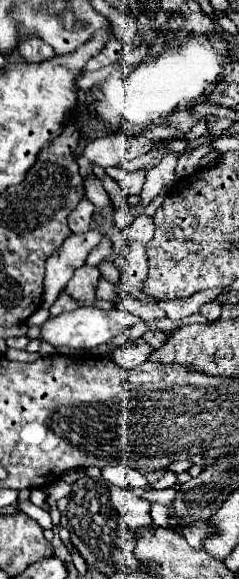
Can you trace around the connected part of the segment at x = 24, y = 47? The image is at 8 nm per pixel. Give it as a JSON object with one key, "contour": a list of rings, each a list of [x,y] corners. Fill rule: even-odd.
{"contour":[[[32,35],[30,37],[24,37],[20,43],[18,43],[18,51],[20,51],[20,55],[24,57],[24,59],[28,59],[28,61],[42,61],[42,59],[48,59],[48,57],[54,57],[54,49],[46,43],[46,41],[42,41],[42,39],[32,39]]]}

